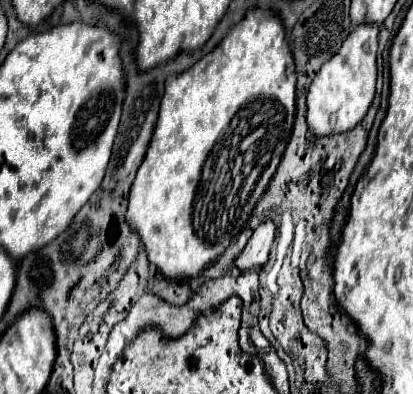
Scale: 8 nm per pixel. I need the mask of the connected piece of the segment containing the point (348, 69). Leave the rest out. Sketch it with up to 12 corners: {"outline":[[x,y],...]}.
{"outline":[[377,24],[355,26],[307,92],[307,124],[355,128],[375,96]]}

